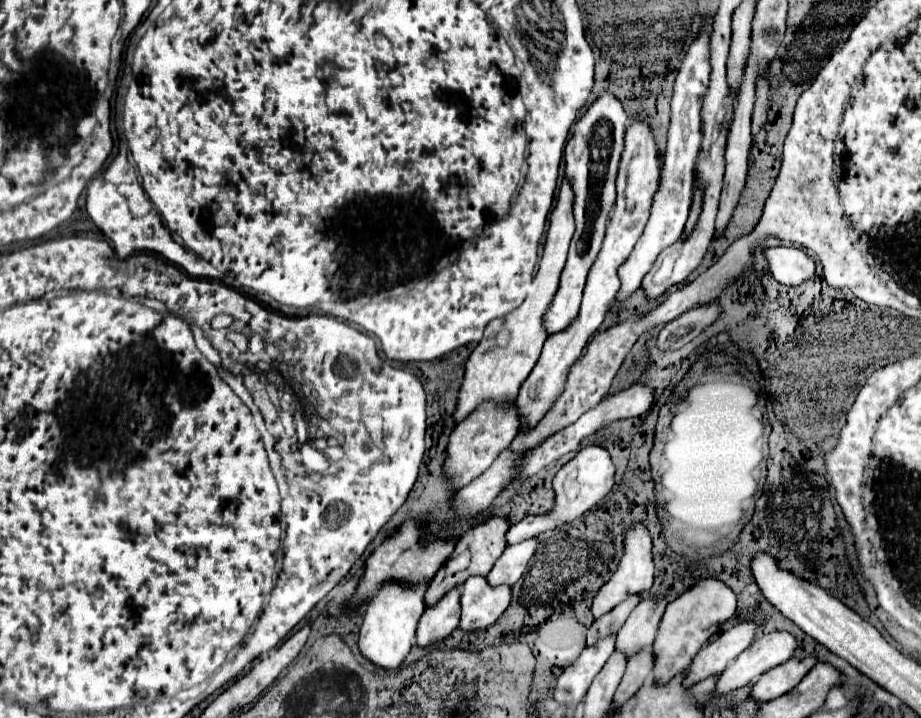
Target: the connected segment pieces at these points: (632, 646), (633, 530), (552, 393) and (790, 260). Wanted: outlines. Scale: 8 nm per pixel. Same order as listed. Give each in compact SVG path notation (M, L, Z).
M661 595L643 599L619 629L617 649L621 649L627 657L631 657L633 653L651 647L659 629L659 621L665 613L665 607L667 599Z
M631 523L625 531L625 539L623 539L623 557L617 565L617 571L611 575L611 579L597 591L595 599L593 599L593 615L595 619L599 619L603 613L611 611L617 603L625 601L629 595L633 593L643 593L649 591L653 585L653 543L651 543L651 533L647 529L647 525L643 523Z
M637 121L627 127L625 135L625 153L621 155L621 169L617 175L617 203L611 213L609 229L603 241L603 247L591 265L587 285L583 291L583 301L579 315L571 321L571 325L559 333L551 333L549 341L543 345L543 353L529 373L529 377L523 381L517 397L519 413L521 413L521 425L535 425L539 417L545 415L545 409L553 405L557 399L557 393L561 393L565 385L565 377L569 373L569 367L581 357L583 347L587 345L589 337L599 329L603 323L619 287L621 279L617 275L617 269L627 261L629 253L633 251L633 245L639 241L645 221L649 219L649 201L653 193L657 191L657 173L659 173L659 163L657 163L657 151L655 151L655 141L649 125L643 121Z
M769 247L769 249L763 249L763 253L773 277L783 285L797 287L803 281L811 279L815 273L815 263L801 249Z

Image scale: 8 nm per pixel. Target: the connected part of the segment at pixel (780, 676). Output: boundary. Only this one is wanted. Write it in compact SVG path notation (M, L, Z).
M793 657L763 673L759 681L753 685L751 695L757 697L759 701L771 701L775 697L781 697L783 693L789 693L793 687L797 687L815 663L817 657L805 657L805 659Z

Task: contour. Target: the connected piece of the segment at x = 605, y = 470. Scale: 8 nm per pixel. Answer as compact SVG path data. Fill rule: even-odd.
M589 445L589 447L581 449L553 479L555 499L557 499L553 511L547 513L547 515L527 515L521 521L517 521L515 525L511 525L509 531L505 533L507 545L521 543L529 537L537 537L543 531L549 531L549 529L553 529L557 525L563 525L563 523L571 523L577 517L585 515L591 507L595 507L611 491L613 473L615 473L615 467L613 467L613 461L611 461L611 457L605 449L601 449L597 445Z

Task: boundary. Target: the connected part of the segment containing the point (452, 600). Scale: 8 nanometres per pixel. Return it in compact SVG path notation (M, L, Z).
M455 585L453 589L449 589L449 593L445 593L445 597L441 597L441 601L425 607L425 613L421 615L417 627L417 645L427 647L431 643L437 643L459 625L459 597L461 591L459 585Z

